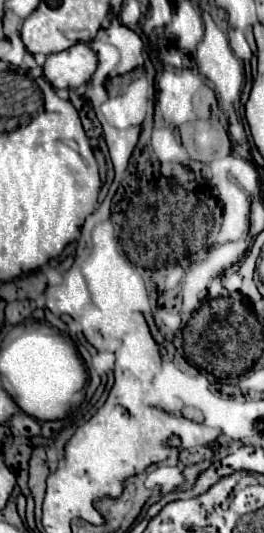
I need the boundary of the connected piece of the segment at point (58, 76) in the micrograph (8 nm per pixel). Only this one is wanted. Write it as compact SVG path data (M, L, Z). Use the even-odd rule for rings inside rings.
M77 43L61 53L49 55L43 65L45 77L57 89L75 89L87 83L95 67L97 67L97 53L85 43Z

